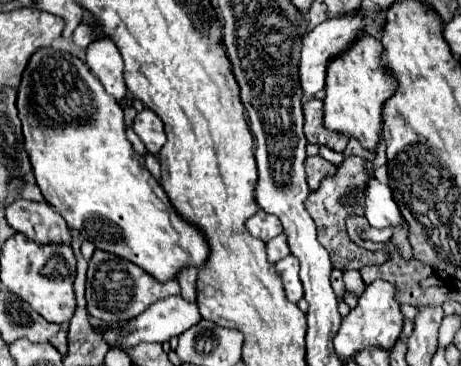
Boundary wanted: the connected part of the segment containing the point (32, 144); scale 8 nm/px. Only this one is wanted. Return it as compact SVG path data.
M41 48L35 52L23 72L21 86L17 88L17 108L35 182L47 204L51 204L83 240L95 244L99 250L137 264L159 282L177 280L179 272L185 268L205 266L211 252L205 234L195 224L189 224L181 214L177 214L173 204L169 204L159 180L145 168L143 156L133 150L125 136L121 106L105 92L99 78L83 60L53 48Z

